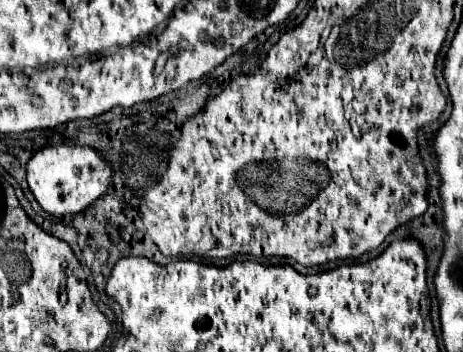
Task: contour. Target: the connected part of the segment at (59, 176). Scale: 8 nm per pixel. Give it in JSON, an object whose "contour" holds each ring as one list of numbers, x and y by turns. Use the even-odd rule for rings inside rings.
{"contour":[[46,146,26,164,26,182,44,212,54,216,76,214,110,190,110,164,88,146]]}

